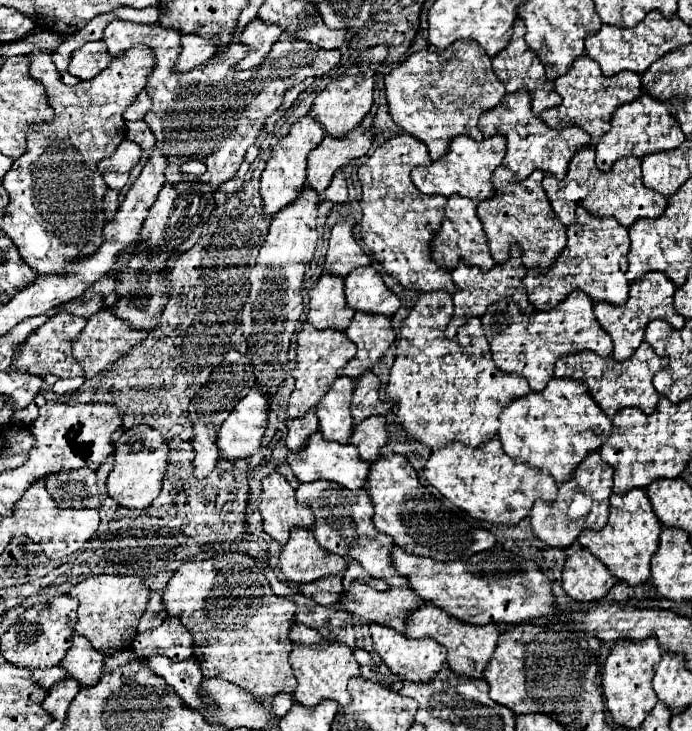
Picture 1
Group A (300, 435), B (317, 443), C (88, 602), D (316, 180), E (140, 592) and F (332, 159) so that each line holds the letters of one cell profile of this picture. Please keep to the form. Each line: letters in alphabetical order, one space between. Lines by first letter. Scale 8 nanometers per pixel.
A
B
C E
D F

